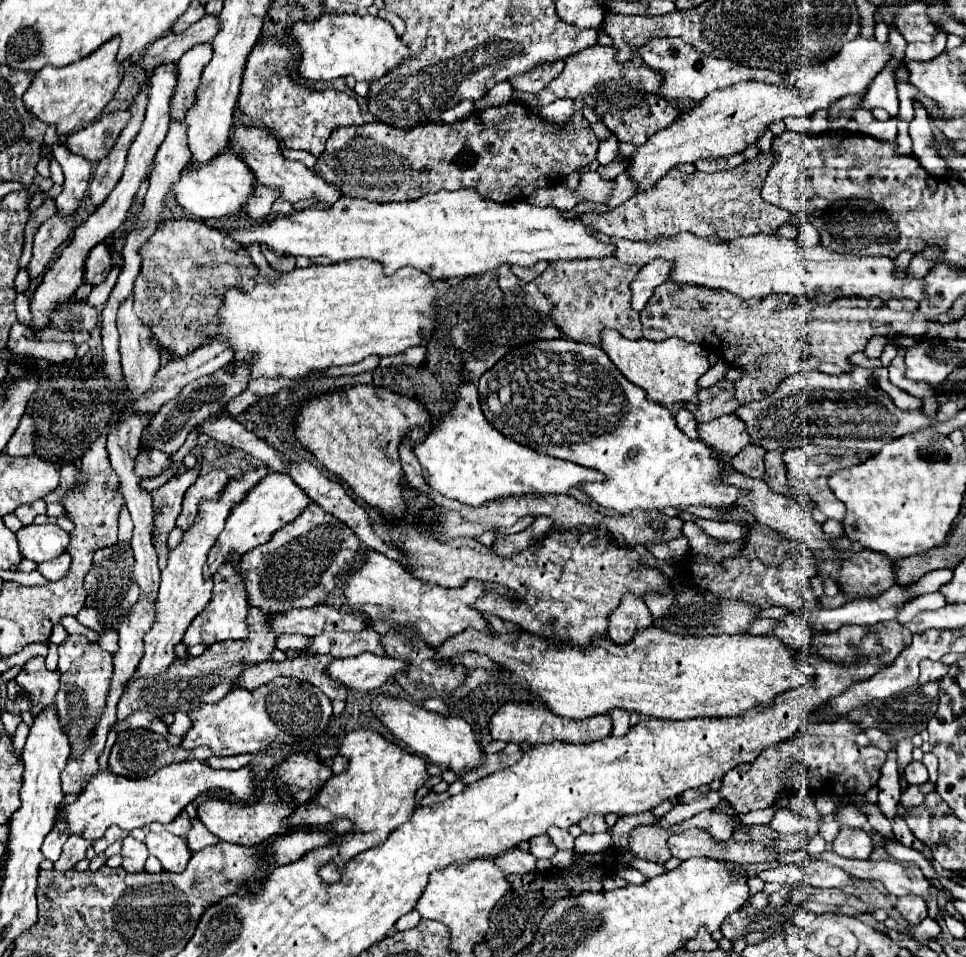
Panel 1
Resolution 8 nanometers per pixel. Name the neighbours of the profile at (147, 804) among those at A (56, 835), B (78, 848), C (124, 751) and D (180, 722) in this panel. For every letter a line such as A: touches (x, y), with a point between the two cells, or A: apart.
A: touches (65, 819)
B: touches (82, 836)
C: touches (156, 769)
D: apart

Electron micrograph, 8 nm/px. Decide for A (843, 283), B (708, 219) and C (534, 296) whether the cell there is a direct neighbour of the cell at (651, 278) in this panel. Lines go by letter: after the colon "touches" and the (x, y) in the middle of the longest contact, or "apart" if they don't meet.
A: touches (662, 258)
B: apart
C: touches (631, 292)

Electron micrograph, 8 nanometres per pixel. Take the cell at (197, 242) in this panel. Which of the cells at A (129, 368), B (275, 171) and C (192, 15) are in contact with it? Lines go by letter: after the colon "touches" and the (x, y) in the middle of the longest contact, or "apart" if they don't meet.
A: touches (142, 321)
B: apart
C: apart

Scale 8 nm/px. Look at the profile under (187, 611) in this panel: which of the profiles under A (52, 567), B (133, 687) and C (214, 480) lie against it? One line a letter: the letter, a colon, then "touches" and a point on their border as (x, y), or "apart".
A: apart
B: touches (154, 673)
C: touches (203, 501)

